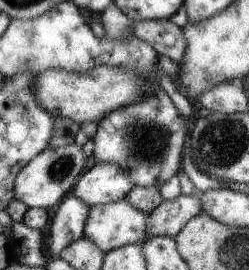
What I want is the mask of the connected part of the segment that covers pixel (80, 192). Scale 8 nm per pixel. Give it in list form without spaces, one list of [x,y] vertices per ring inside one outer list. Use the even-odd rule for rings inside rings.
[[[100,162],[80,175],[71,194],[86,207],[94,207],[124,198],[134,186],[128,171],[116,163]]]

